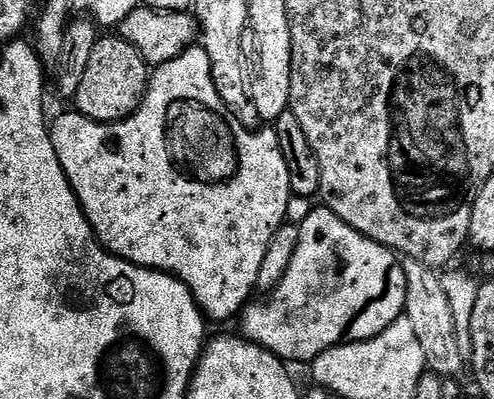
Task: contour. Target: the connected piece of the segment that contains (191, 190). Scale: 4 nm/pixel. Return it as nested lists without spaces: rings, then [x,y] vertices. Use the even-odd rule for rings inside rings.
[[[193,46],[187,48],[178,58],[170,62],[159,65],[151,73],[148,82],[148,93],[144,95],[144,101],[140,104],[139,110],[133,116],[127,116],[124,120],[118,120],[115,124],[99,124],[96,120],[91,120],[82,113],[69,110],[64,112],[56,121],[51,121],[50,131],[52,134],[52,145],[54,154],[58,154],[58,162],[74,190],[74,194],[80,203],[80,209],[84,211],[84,216],[88,224],[92,227],[92,234],[100,241],[101,248],[109,251],[114,256],[122,260],[128,260],[131,264],[136,264],[140,268],[151,268],[154,272],[167,272],[168,275],[181,280],[183,284],[192,291],[193,298],[200,305],[200,311],[204,313],[209,321],[228,320],[231,316],[239,317],[243,313],[246,305],[253,299],[252,292],[257,291],[258,270],[262,270],[262,258],[266,258],[266,250],[274,238],[281,224],[285,223],[288,212],[288,203],[294,200],[292,187],[290,186],[290,170],[286,170],[286,158],[282,158],[282,146],[278,146],[278,134],[275,130],[260,132],[261,130],[249,130],[245,127],[237,127],[234,135],[236,138],[236,173],[231,180],[226,180],[222,184],[201,184],[199,180],[189,178],[172,162],[172,153],[168,151],[168,124],[176,124],[180,120],[180,128],[224,128],[227,119],[216,114],[210,108],[223,109],[225,107],[222,98],[219,97],[211,78],[211,70],[214,61],[208,57],[209,49],[204,46]],[[180,108],[180,116],[172,116],[170,112],[176,112]]]

